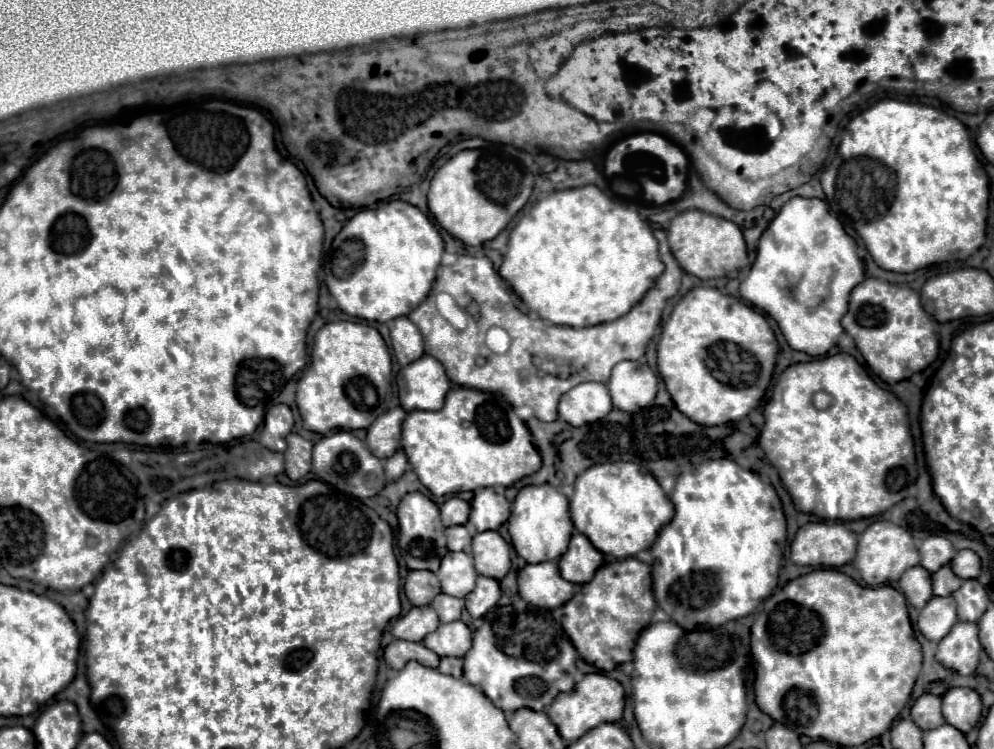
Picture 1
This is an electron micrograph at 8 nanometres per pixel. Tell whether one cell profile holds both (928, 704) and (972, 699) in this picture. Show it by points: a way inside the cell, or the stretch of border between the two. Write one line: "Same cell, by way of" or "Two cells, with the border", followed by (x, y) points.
Two cells, with the border (941, 696), (941, 710), (942, 715), (944, 715), (945, 723)

